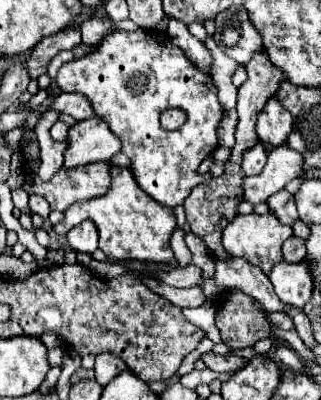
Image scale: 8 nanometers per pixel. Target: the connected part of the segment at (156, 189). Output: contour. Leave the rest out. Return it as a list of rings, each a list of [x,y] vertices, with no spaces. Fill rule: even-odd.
[[[155,29],[113,33],[101,43],[97,51],[81,59],[63,63],[57,73],[57,83],[63,85],[65,93],[77,91],[87,95],[95,109],[95,115],[107,121],[109,129],[123,141],[121,151],[131,159],[131,171],[139,187],[157,203],[167,207],[183,205],[197,183],[211,179],[209,173],[199,175],[197,167],[217,149],[217,125],[223,117],[223,105],[217,99],[217,87],[213,85],[211,75],[199,71],[191,61],[187,61],[185,53],[177,45],[173,45],[173,41],[165,33]],[[169,107],[183,109],[187,113],[185,125],[177,131],[165,131],[159,125],[159,115]]]

